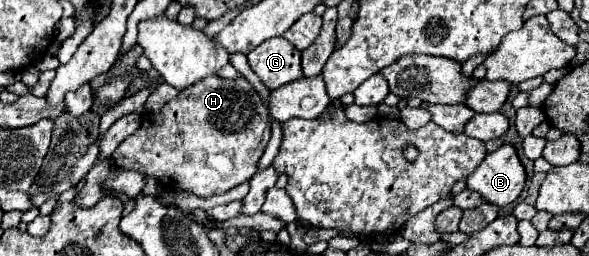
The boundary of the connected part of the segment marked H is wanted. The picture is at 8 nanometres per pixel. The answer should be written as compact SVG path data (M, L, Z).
M212 75L196 83L196 87L186 87L184 91L180 91L180 95L168 101L160 111L144 113L140 127L118 145L112 159L116 167L154 177L166 189L190 191L198 197L212 197L222 195L232 187L252 179L270 139L270 131L272 125L268 107L264 105L258 91L244 77L222 79Z

